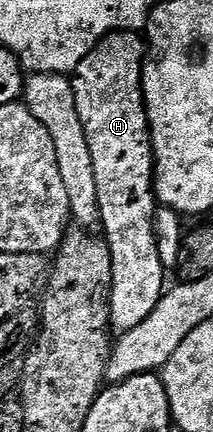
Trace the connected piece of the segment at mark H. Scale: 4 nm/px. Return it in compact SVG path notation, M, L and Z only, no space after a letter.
M133 30L110 32L91 50L83 62L79 62L72 77L75 102L83 130L87 134L87 144L95 166L97 183L97 207L99 222L105 226L103 238L111 250L113 259L113 290L111 292L112 331L120 334L135 330L139 322L151 315L151 310L159 306L167 291L165 268L159 256L157 245L157 210L159 201L155 191L155 161L153 159L153 134L149 130L149 115L145 109L145 92L141 89L141 77L145 70L145 44Z

